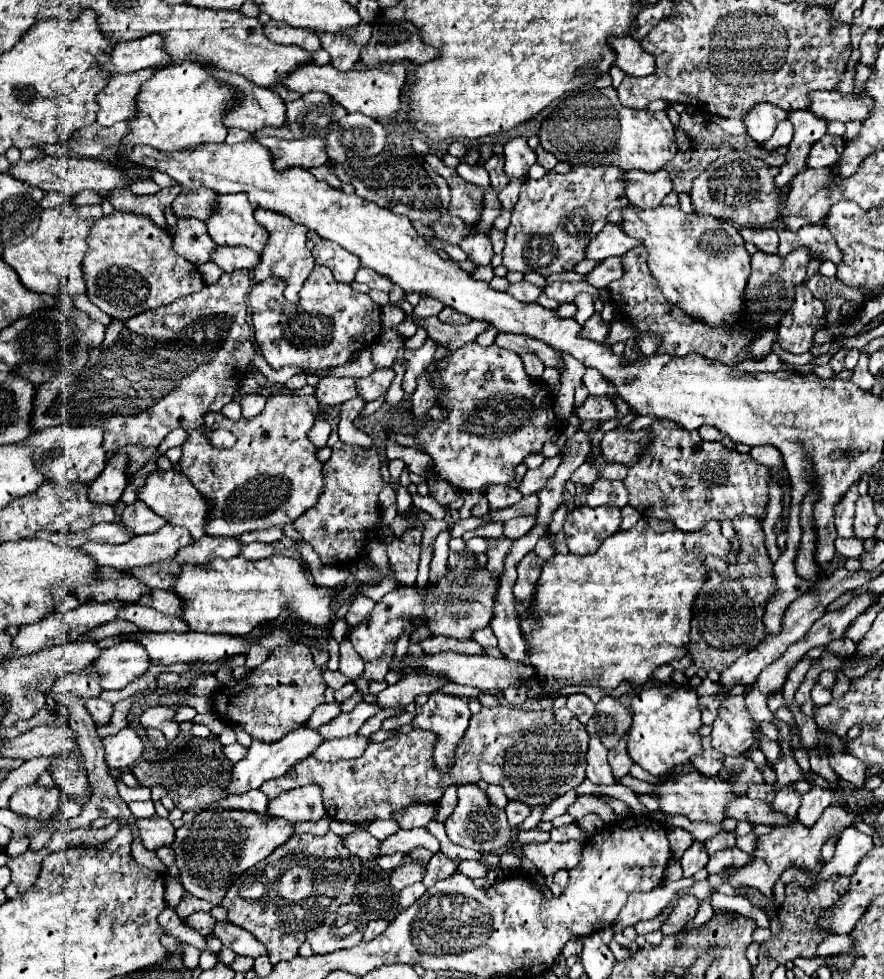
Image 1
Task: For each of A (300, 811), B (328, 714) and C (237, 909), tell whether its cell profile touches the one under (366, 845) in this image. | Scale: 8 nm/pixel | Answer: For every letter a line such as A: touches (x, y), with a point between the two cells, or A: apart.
A: apart
B: apart
C: touches (348, 849)

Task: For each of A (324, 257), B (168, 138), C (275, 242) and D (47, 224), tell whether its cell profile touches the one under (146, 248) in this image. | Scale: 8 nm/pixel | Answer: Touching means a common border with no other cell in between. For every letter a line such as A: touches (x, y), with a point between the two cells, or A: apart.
A: apart
B: apart
C: apart
D: touches (85, 254)

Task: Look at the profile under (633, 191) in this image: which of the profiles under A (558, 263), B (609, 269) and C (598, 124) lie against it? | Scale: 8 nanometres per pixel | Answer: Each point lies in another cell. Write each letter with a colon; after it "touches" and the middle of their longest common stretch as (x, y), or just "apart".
A: touches (625, 186)
B: apart
C: touches (643, 170)

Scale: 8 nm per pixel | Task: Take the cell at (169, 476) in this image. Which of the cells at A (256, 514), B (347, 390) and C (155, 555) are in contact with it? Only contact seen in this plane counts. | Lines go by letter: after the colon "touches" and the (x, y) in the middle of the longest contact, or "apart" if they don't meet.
A: touches (199, 493)
B: apart
C: touches (181, 527)

